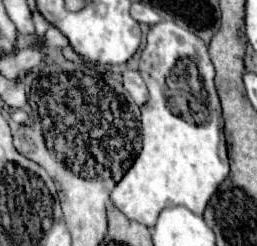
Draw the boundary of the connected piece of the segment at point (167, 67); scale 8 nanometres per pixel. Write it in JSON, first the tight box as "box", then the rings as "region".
{"box":[110,22,230,228],"region":[[[158,22],[146,36],[138,72],[148,86],[148,100],[140,106],[142,150],[110,198],[130,220],[152,228],[164,208],[186,206],[202,214],[230,167],[226,140],[220,140],[222,114],[206,44],[174,22]]]}

